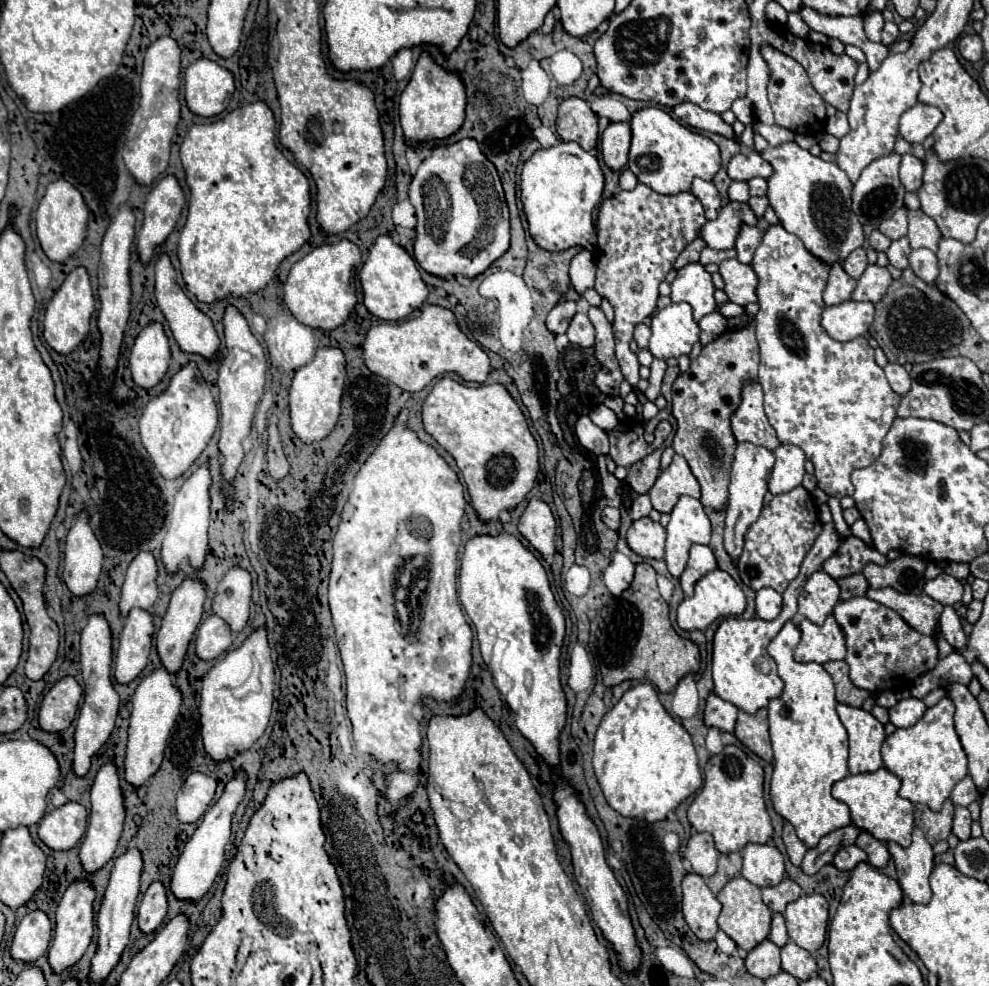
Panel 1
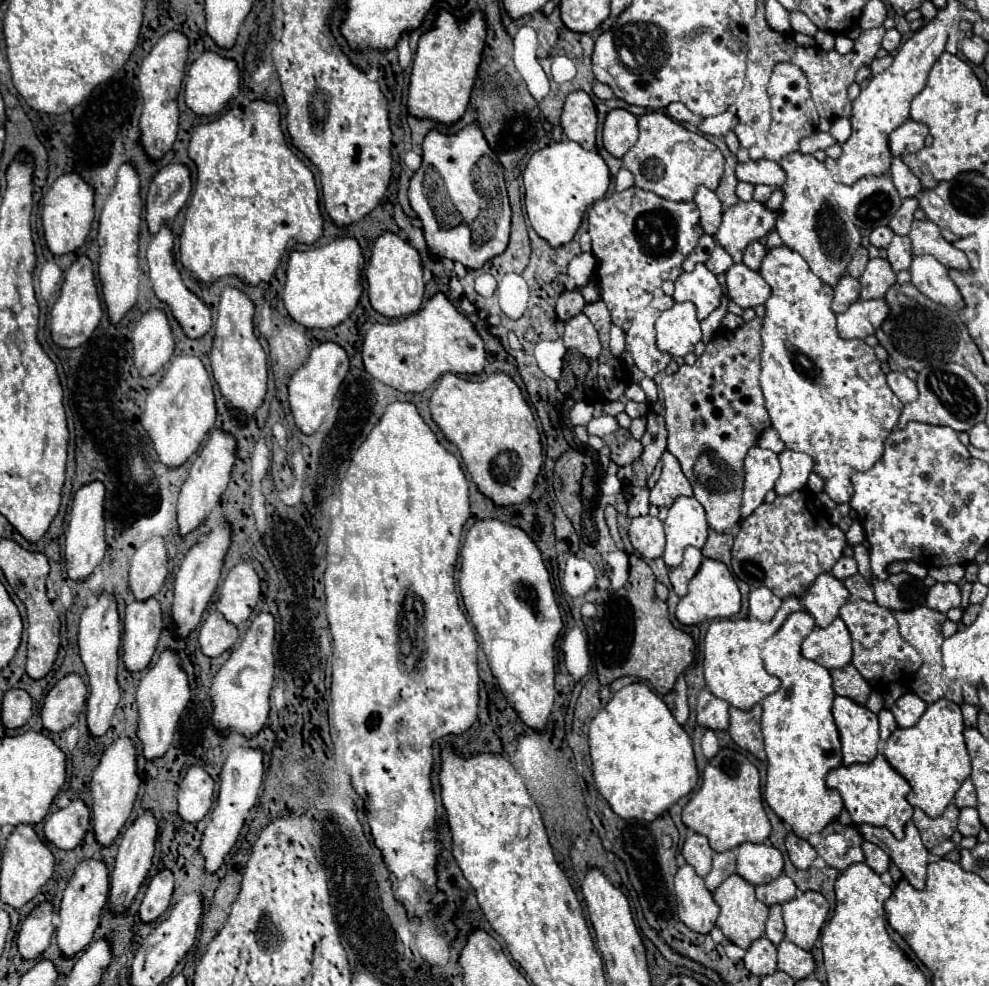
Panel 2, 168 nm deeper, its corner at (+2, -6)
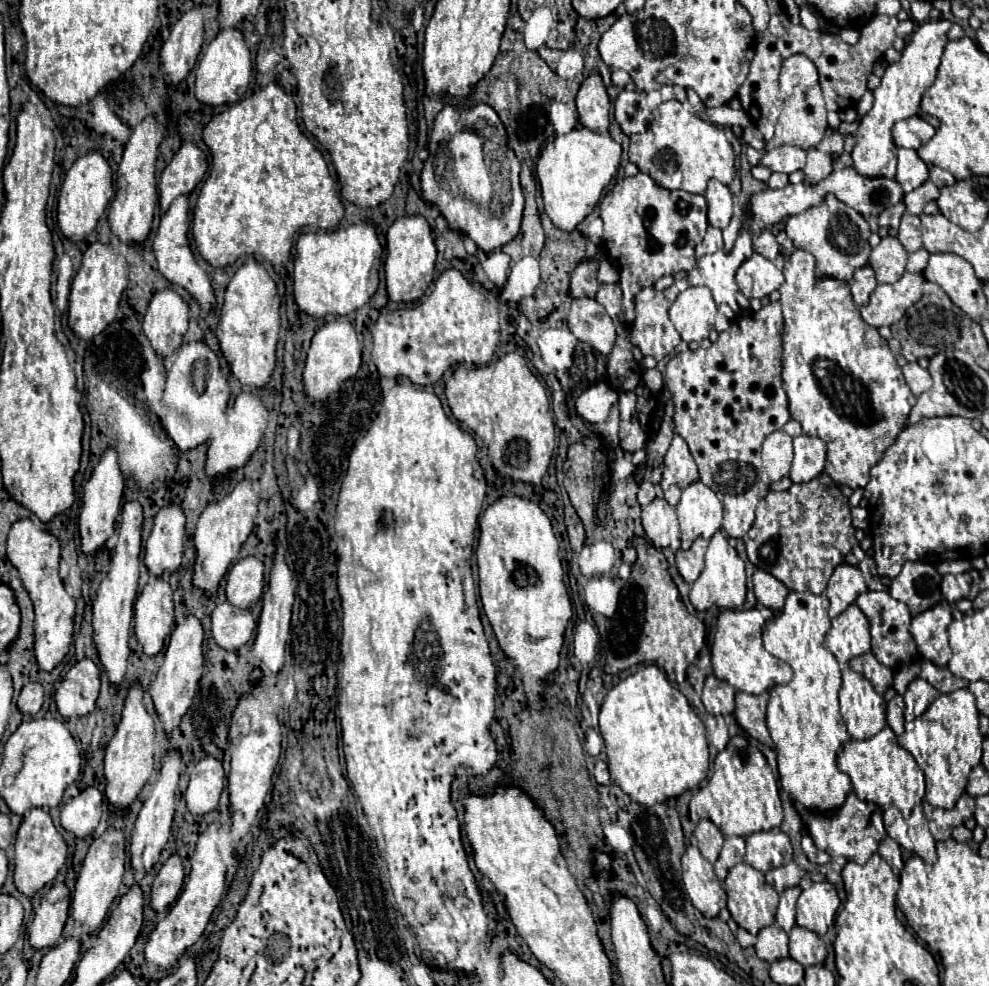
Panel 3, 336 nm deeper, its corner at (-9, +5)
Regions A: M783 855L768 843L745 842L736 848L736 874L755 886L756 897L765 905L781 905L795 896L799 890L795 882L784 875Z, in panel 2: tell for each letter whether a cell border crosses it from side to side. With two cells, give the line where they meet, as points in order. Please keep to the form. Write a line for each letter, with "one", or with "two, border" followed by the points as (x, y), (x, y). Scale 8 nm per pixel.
A: two, border (783, 874), (769, 882), (755, 886)

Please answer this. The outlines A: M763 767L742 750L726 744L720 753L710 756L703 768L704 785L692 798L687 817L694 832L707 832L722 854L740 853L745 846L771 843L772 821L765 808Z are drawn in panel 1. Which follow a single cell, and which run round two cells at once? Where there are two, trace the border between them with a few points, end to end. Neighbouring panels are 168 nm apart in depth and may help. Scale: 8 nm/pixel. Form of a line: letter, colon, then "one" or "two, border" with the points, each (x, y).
A: one

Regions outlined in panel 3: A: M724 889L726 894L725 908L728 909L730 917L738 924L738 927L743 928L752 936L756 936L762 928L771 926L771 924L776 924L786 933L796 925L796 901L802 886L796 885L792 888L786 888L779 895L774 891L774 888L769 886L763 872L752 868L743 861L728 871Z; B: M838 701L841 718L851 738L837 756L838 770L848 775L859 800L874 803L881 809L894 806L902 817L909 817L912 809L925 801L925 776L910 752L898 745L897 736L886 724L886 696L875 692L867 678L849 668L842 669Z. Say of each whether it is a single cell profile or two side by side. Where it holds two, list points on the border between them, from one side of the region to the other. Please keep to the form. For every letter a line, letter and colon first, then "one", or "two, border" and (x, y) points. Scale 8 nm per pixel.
A: two, border (779, 895), (774, 914), (775, 923)
B: two, border (886, 726), (869, 738), (851, 739)

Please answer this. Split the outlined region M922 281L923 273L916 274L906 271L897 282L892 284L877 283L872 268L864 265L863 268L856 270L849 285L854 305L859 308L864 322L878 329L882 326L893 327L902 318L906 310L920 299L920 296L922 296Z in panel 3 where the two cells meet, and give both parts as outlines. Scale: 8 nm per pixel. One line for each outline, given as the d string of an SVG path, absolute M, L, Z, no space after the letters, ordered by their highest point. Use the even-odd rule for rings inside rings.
M868 265L858 268L849 285L854 305L862 308L862 306L869 302L870 295L876 289L877 281L872 268Z
M906 271L897 282L877 283L869 302L859 308L864 322L877 329L893 327L922 296L922 281L923 273Z

